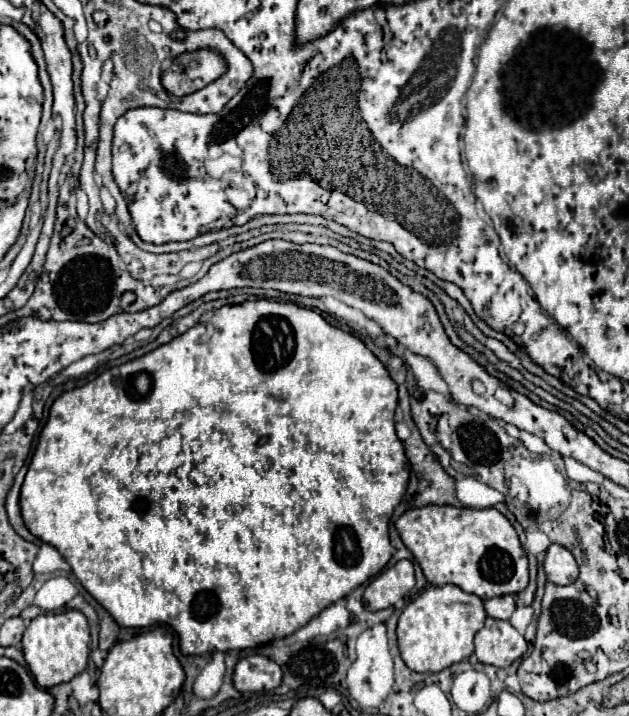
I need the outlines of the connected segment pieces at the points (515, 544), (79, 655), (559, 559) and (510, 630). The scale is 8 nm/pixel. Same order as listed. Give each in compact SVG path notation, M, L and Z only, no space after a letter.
M448 504L412 508L396 520L396 530L434 586L456 584L482 600L502 594L514 596L528 586L526 552L510 520L496 508L476 510Z
M64 610L64 612L58 612L58 614L48 612L48 614L36 616L30 622L30 626L26 628L26 632L24 632L22 652L24 652L24 658L28 662L28 668L30 668L30 672L34 676L34 680L42 688L52 688L52 686L70 682L76 674L84 672L84 668L88 664L88 654L90 654L90 626L88 626L86 616L80 610Z
M552 544L546 550L544 570L546 570L548 580L554 582L554 584L558 584L558 586L572 584L578 578L578 574L580 574L578 564L576 564L576 558L572 556L570 550L566 550L560 544Z
M486 618L484 628L474 638L474 646L482 664L492 664L498 668L510 666L528 650L524 636L510 622L496 618Z

